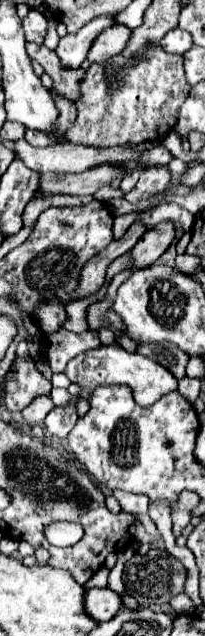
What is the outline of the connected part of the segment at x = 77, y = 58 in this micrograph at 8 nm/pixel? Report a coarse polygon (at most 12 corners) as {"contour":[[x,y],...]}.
{"contour":[[97,17],[55,49],[61,67],[77,69],[93,39],[115,17]]}

